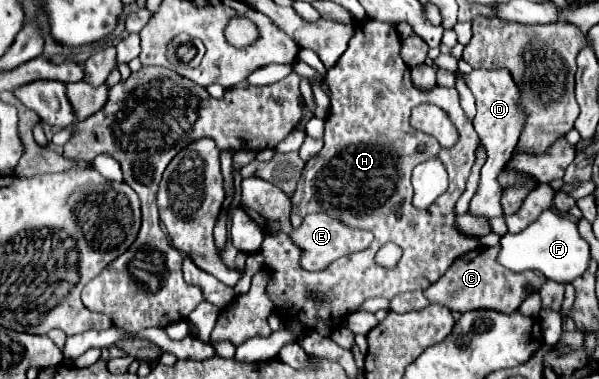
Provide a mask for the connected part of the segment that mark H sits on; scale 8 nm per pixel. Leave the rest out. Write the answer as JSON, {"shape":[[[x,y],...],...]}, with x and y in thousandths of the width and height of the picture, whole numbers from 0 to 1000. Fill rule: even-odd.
{"shape":[[[618,47],[594,58],[581,132],[564,169],[544,190],[541,216],[551,237],[554,285],[541,317],[541,391],[514,422],[497,501],[487,517],[491,602],[497,602],[518,559],[548,559],[584,602],[618,607],[624,617],[621,644],[604,665],[564,681],[544,712],[518,718],[501,707],[497,686],[504,665],[487,644],[481,617],[464,612],[441,628],[437,675],[451,712],[444,770],[464,781],[464,792],[484,792],[477,813],[461,813],[461,828],[504,850],[511,865],[521,865],[531,839],[561,865],[574,834],[588,828],[614,786],[638,781],[654,792],[661,776],[681,765],[708,765],[725,749],[765,675],[801,649],[801,628],[778,623],[761,602],[761,533],[778,501],[801,359],[771,290],[761,232],[725,227],[718,237],[698,237],[688,222],[684,179],[668,153],[668,121],[671,111],[658,63]],[[705,269],[731,274],[741,290],[765,290],[765,385],[741,396],[725,359],[705,359],[705,348],[684,338],[684,290]],[[701,380],[715,385],[708,406],[698,401]],[[715,417],[738,422],[751,464],[751,491],[715,554],[698,554],[688,544],[684,464],[691,438]],[[664,549],[671,549],[671,575],[661,575]],[[644,639],[658,639],[671,654],[671,681],[658,707],[641,707],[624,686]]]}

